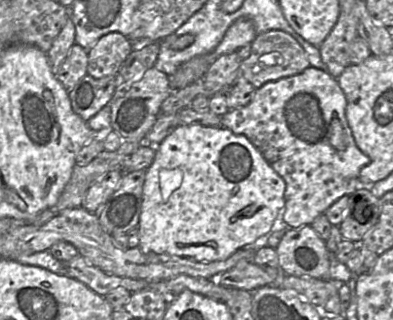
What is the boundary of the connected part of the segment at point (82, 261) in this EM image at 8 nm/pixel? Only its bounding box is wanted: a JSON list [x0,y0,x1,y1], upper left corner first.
[65,256,149,296]

